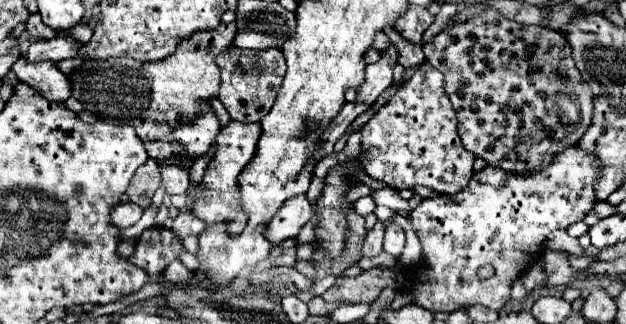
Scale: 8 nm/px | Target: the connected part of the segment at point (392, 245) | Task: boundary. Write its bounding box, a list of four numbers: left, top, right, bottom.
[385,222,405,258]

